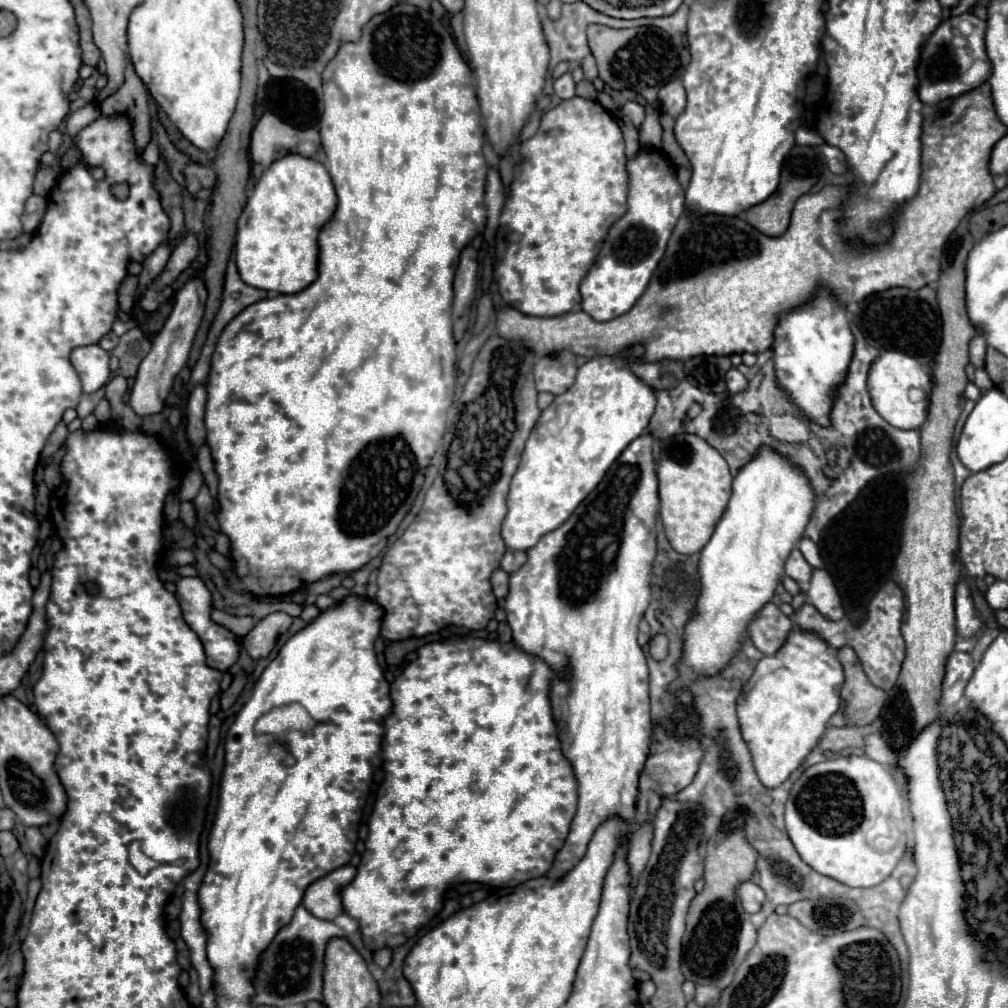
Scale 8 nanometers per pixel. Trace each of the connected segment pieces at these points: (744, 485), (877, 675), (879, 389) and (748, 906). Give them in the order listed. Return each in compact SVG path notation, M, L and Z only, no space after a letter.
M762 446L756 458L738 472L728 508L716 524L710 542L700 552L702 590L696 614L684 630L680 678L672 684L672 692L680 704L692 704L692 696L686 690L688 682L698 674L718 674L738 652L748 622L760 606L772 600L784 576L784 562L802 538L812 510L812 486L808 486L808 478L788 458L776 454L776 450Z
M888 580L884 586L880 586L876 596L872 598L872 602L868 606L868 618L862 626L852 626L852 622L848 622L848 618L844 618L840 622L828 622L822 614L816 614L816 610L812 610L812 606L808 606L808 604L802 604L792 614L792 622L798 630L812 632L812 634L820 636L832 650L838 650L842 646L854 648L868 680L876 688L880 688L884 692L890 692L896 684L896 678L900 674L900 666L902 666L902 660L904 660L904 640L902 640L902 634L900 634L902 610L904 610L902 590L892 580Z
M886 350L882 352L868 372L868 392L872 398L872 404L876 406L876 412L890 424L900 430L918 430L926 416L928 416L928 404L930 404L930 390L932 380L928 372L908 354L898 350Z
M744 882L738 888L738 896L742 902L742 908L746 912L758 912L762 908L764 902L764 890L760 890L760 886L756 886L754 882Z

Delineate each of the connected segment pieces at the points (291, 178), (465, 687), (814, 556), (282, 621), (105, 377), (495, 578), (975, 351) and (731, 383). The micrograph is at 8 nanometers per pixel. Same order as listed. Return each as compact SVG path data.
M286 154L274 160L250 194L237 223L236 266L242 280L254 288L296 294L318 278L318 232L336 210L336 192L328 170L314 158Z
M460 638L450 642L432 642L418 650L418 658L394 680L390 688L390 698L394 702L392 714L384 720L384 740L382 740L382 758L384 758L385 778L377 793L374 812L368 822L368 840L366 852L358 864L358 872L350 884L342 888L342 906L344 912L360 924L362 942L368 950L380 948L398 948L408 938L412 938L432 916L442 910L444 892L462 882L478 882L488 886L518 886L530 878L544 876L556 852L564 844L568 836L570 822L576 814L576 780L572 778L572 766L564 762L560 754L560 742L556 742L556 724L552 718L550 702L548 702L548 682L552 678L552 670L516 650L514 644L488 642L482 638Z
M802 538L800 544L798 544L798 548L800 548L800 552L802 552L804 558L806 558L806 562L808 562L812 568L820 568L820 566L822 566L820 554L818 554L818 546L816 546L812 540Z
M274 612L262 618L242 640L244 648L248 648L250 658L260 660L270 654L270 650L276 646L276 640L280 634L284 634L292 626L292 616L286 612Z
M98 344L74 348L70 362L78 372L86 394L96 392L110 380L110 366L108 366L110 354L104 348L100 348Z
M500 568L492 574L492 588L494 588L496 598L504 598L508 594L508 580L510 580L510 576Z
M974 336L970 340L970 362L976 368L982 368L984 366L984 358L986 358L986 342L984 342L982 336Z
M730 368L730 370L726 372L726 386L728 386L728 392L736 394L736 392L748 388L748 380L746 380L744 374L740 374L736 368Z

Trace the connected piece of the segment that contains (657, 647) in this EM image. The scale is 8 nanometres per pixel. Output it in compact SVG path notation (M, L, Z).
M658 634L650 640L650 656L654 660L664 660L666 658L666 652L668 652L668 638Z

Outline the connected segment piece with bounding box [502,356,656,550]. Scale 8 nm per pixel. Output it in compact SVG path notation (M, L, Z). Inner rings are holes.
M608 356L588 360L578 368L574 380L576 386L572 384L564 394L556 396L538 418L530 438L526 440L526 448L508 492L508 514L502 524L502 538L508 550L528 550L544 534L562 526L578 504L600 484L622 450L646 430L656 406L654 390L640 382L640 378L636 378L628 366L630 362L616 362Z

